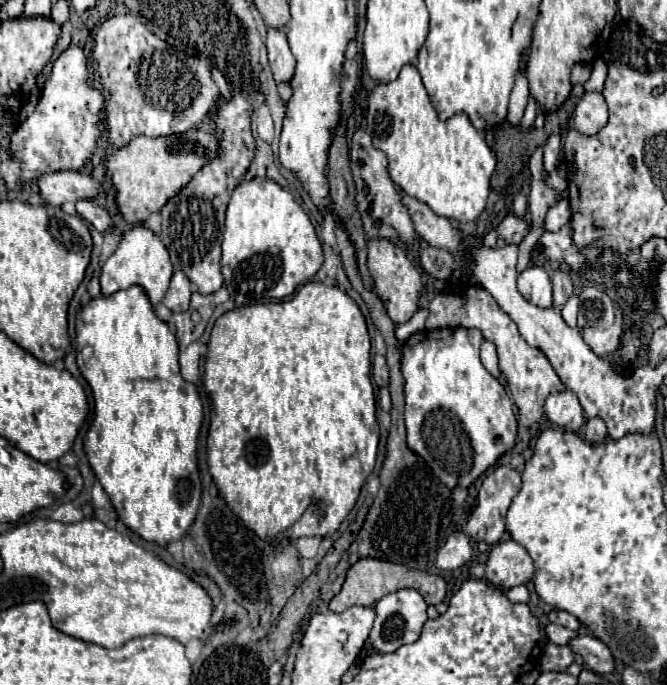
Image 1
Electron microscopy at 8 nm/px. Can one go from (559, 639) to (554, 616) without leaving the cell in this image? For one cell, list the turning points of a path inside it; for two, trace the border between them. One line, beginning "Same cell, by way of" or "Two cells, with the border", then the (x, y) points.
Two cells, with the border (546, 621), (557, 623), (558, 625), (562, 625), (562, 627), (568, 627), (568, 629), (571, 629), (573, 632), (579, 632)

